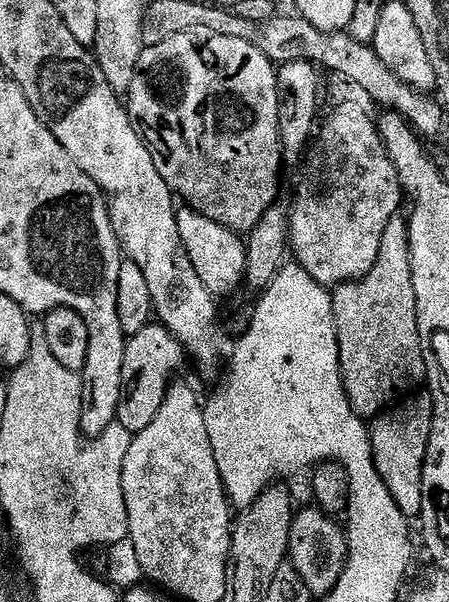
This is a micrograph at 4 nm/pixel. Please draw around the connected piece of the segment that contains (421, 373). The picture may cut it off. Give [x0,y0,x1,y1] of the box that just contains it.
[332,215,426,418]

